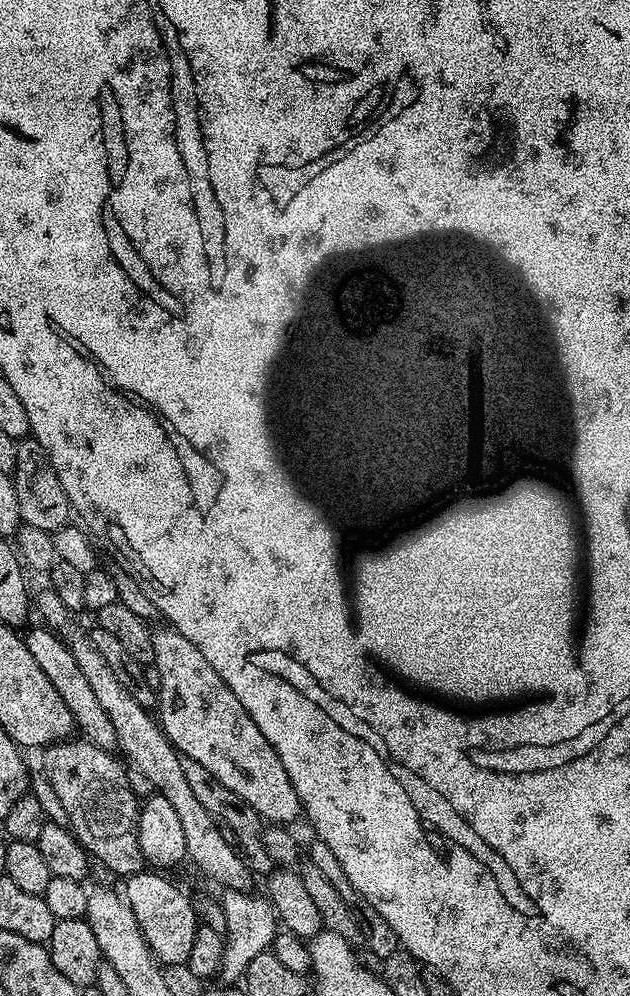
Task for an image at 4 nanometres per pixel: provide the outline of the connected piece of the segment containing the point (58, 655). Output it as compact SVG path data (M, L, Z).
M42 624L37 625L28 632L25 631L24 645L34 656L34 662L41 667L42 674L45 674L46 678L53 683L54 690L61 695L62 702L66 704L66 710L70 710L75 731L88 743L98 746L98 750L115 753L117 747L114 726L110 723L106 710L102 710L97 696L94 695L94 689L90 687L90 682L86 679L86 674L82 674L82 669L78 667L71 647L66 642L64 644L53 629Z

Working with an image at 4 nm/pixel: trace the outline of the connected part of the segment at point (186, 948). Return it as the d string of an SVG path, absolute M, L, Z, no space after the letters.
M156 870L135 872L123 881L122 895L128 901L130 910L134 910L134 918L142 930L144 941L148 943L148 948L152 951L152 955L156 957L157 961L164 966L169 966L168 964L184 966L187 965L190 958L190 949L194 946L194 934L198 927L196 908L192 905L191 898L174 881L167 880L164 876L167 875Z

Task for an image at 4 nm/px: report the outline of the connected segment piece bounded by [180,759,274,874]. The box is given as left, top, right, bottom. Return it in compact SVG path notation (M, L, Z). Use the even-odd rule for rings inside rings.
M181 759L180 765L182 774L186 774L186 783L190 785L190 791L197 796L198 802L202 802L206 814L210 814L210 818L214 818L216 825L224 829L226 842L230 842L230 846L240 857L242 863L247 866L249 873L271 873L274 865L270 854L266 854L266 846L262 842L265 825L259 814L249 804L245 804L242 798L238 798L234 790L226 790L226 786L222 786L222 782L218 782L218 778L214 778L210 770L206 770L206 766L198 766L198 762L185 759Z

